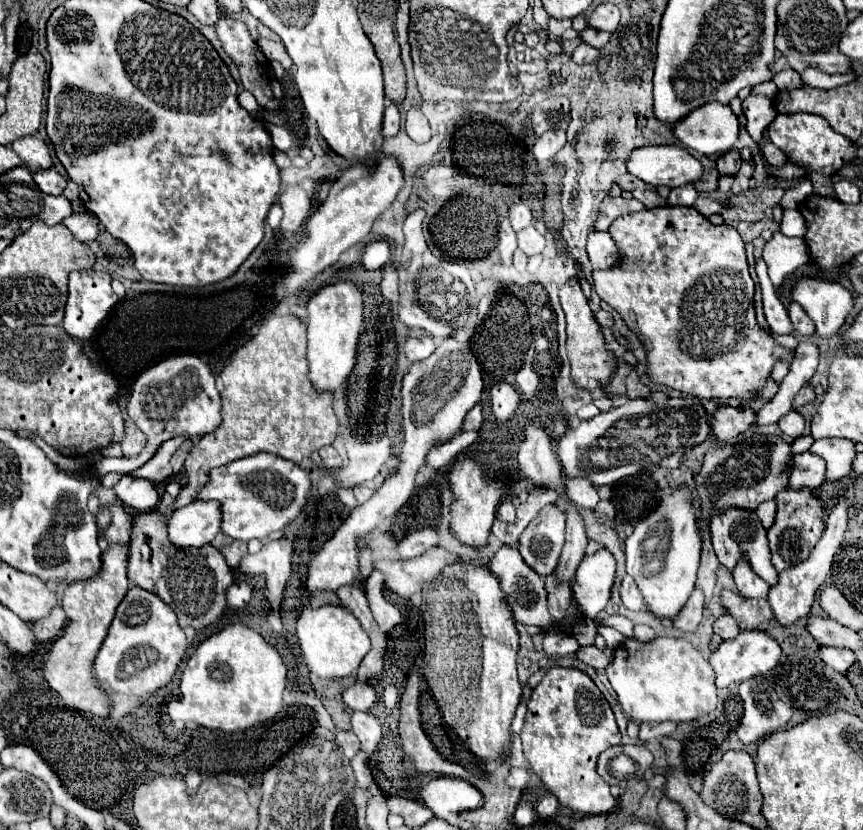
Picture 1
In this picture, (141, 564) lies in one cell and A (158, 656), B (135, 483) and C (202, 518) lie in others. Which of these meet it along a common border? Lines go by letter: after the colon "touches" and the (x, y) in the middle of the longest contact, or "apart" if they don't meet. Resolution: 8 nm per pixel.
A: touches (163, 601)
B: touches (143, 512)
C: touches (178, 545)

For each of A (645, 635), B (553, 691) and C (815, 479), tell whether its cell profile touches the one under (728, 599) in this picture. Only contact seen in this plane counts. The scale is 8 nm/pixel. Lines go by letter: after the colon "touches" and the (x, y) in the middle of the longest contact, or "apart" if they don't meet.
A: apart
B: apart
C: apart

